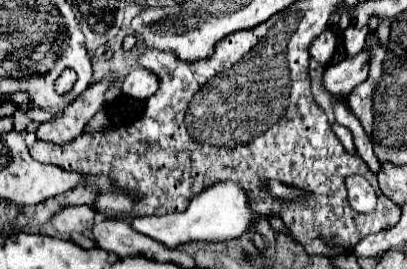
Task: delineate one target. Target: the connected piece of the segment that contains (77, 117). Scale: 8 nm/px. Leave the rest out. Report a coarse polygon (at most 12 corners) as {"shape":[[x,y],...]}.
{"shape":[[112,79],[92,83],[58,115],[36,139],[64,145],[82,135],[104,105]]}

